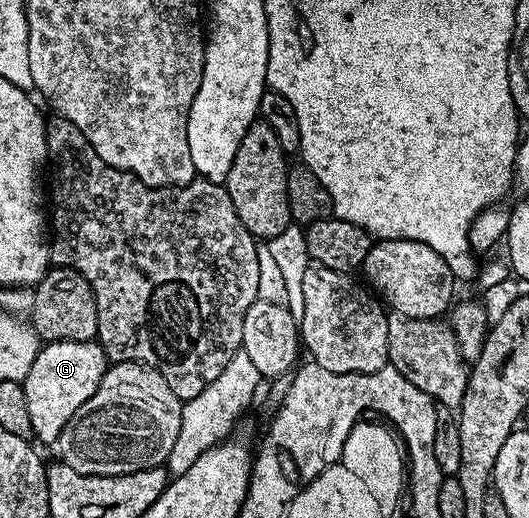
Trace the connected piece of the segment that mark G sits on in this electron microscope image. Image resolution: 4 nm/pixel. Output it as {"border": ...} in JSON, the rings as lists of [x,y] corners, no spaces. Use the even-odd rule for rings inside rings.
{"border":[[[96,340],[91,342],[49,342],[41,345],[38,356],[34,360],[34,364],[30,364],[30,372],[24,377],[22,383],[26,396],[26,409],[30,412],[30,424],[37,443],[55,443],[62,428],[66,428],[66,424],[74,416],[74,412],[78,412],[78,408],[82,408],[82,404],[86,404],[86,400],[90,400],[90,396],[94,396],[109,365],[108,357],[104,355],[103,348]]]}

